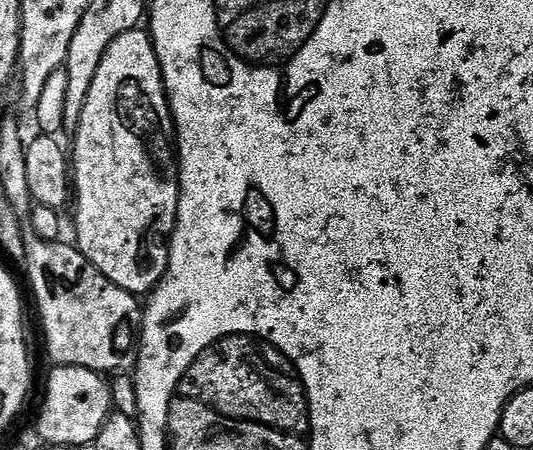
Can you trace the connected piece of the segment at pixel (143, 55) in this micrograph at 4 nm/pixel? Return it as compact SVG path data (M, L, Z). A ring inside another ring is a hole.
M137 29L122 33L110 49L106 49L106 57L102 57L102 65L98 65L98 73L94 77L94 85L90 85L90 93L86 96L86 109L82 109L82 121L78 121L74 132L72 147L70 143L70 170L74 176L74 207L76 203L76 239L75 246L96 266L107 279L114 281L131 295L144 297L159 283L168 268L168 241L172 230L176 227L176 214L180 200L180 181L178 163L174 158L174 124L172 111L168 107L168 94L164 88L162 69L158 65L158 53L154 53L152 36L147 30Z

